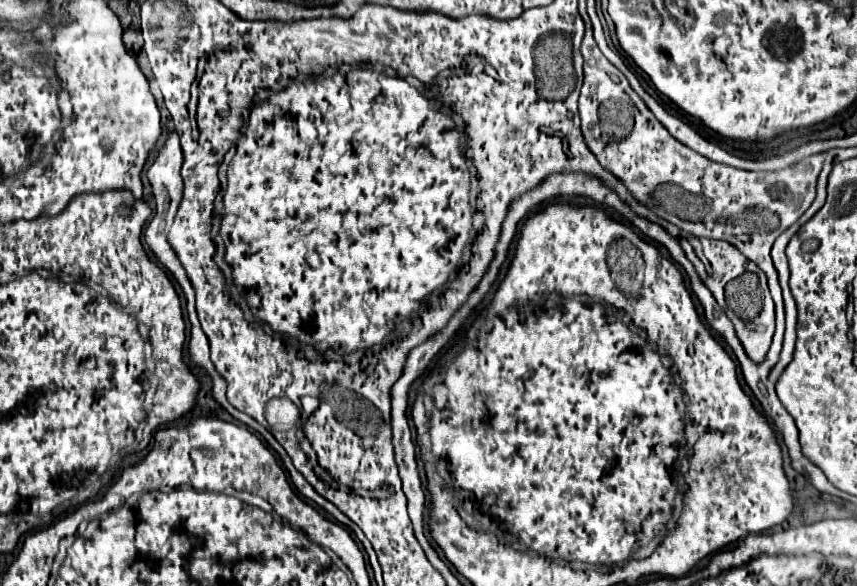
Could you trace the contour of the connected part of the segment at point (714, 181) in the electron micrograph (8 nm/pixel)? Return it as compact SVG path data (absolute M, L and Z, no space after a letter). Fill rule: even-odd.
M583 66L583 72L585 80L579 97L581 130L585 134L587 148L595 154L601 166L619 178L633 198L653 210L659 218L697 238L725 240L737 246L747 260L753 260L771 284L779 322L783 316L783 298L769 252L779 234L783 234L791 224L800 228L825 204L828 176L832 170L829 158L823 165L825 152L803 158L797 164L775 172L749 172L719 164L675 140L661 122L655 120L620 71L615 72L617 76L595 76L595 72L587 72ZM605 128L609 128L611 138L605 136ZM667 182L669 188L657 188Z

